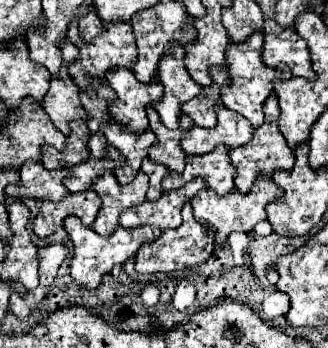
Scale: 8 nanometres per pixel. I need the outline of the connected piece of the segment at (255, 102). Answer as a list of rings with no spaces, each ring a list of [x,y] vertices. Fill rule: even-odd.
[[[254,33],[246,43],[242,45],[230,45],[228,47],[228,73],[232,77],[230,87],[222,87],[222,103],[224,107],[228,107],[230,111],[246,117],[252,127],[260,127],[260,123],[264,123],[264,115],[262,115],[262,105],[268,99],[268,95],[274,93],[274,83],[276,81],[286,81],[292,77],[290,71],[278,71],[278,69],[270,69],[262,59],[260,59],[260,51],[262,51],[262,33]]]

